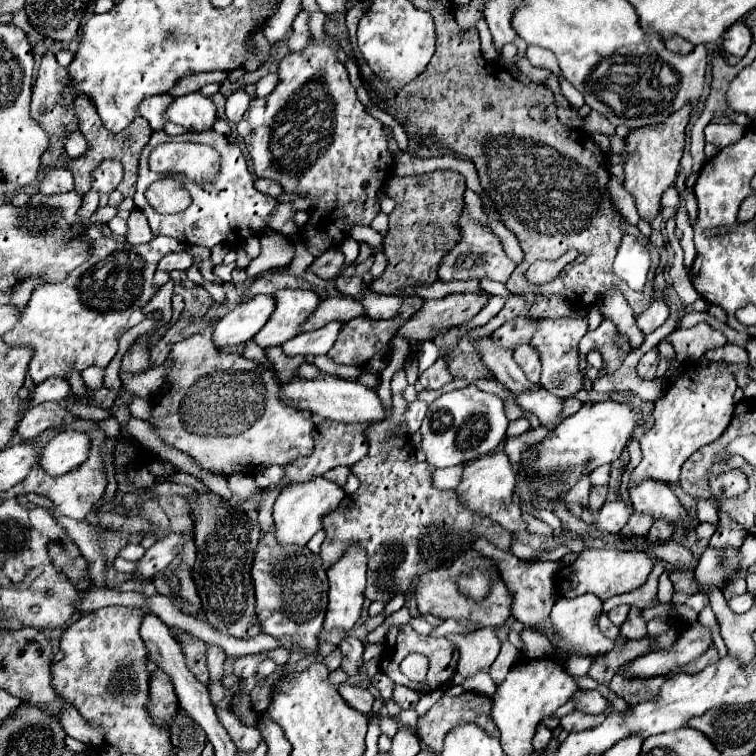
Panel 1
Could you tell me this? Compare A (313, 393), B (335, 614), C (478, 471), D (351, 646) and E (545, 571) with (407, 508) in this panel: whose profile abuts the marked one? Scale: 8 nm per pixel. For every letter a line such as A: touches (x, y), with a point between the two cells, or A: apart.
A: touches (377, 422)
B: touches (366, 562)
C: touches (481, 515)
D: apart
E: touches (491, 543)

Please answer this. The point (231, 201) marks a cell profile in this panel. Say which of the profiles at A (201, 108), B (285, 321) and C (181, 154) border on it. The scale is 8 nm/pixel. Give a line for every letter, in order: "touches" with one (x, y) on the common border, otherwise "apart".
A: touches (199, 132)
B: apart
C: touches (219, 165)

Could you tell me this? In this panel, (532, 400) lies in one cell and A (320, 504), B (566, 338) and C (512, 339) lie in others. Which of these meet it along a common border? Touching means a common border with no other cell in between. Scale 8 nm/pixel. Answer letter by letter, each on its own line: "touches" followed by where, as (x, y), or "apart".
A: apart
B: touches (552, 393)
C: apart

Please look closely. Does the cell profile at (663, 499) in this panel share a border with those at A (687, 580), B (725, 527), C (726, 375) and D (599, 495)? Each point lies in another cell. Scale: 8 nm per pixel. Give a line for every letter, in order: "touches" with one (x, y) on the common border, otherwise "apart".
A: apart
B: apart
C: touches (650, 478)
D: apart

